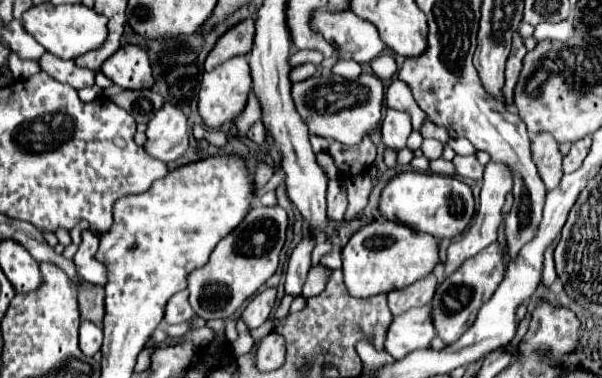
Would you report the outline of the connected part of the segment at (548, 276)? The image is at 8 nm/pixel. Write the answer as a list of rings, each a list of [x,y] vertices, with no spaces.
[[[553,246],[545,252],[545,268],[543,268],[543,284],[549,288],[555,282],[555,266],[553,266]]]

